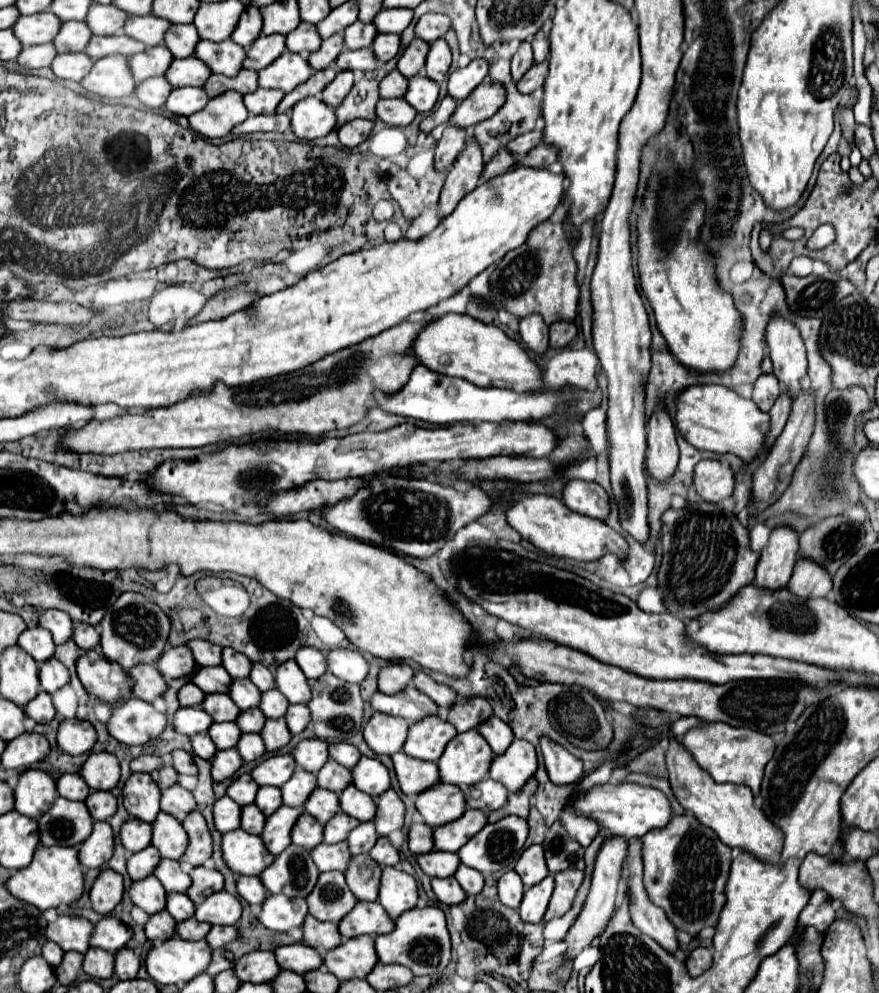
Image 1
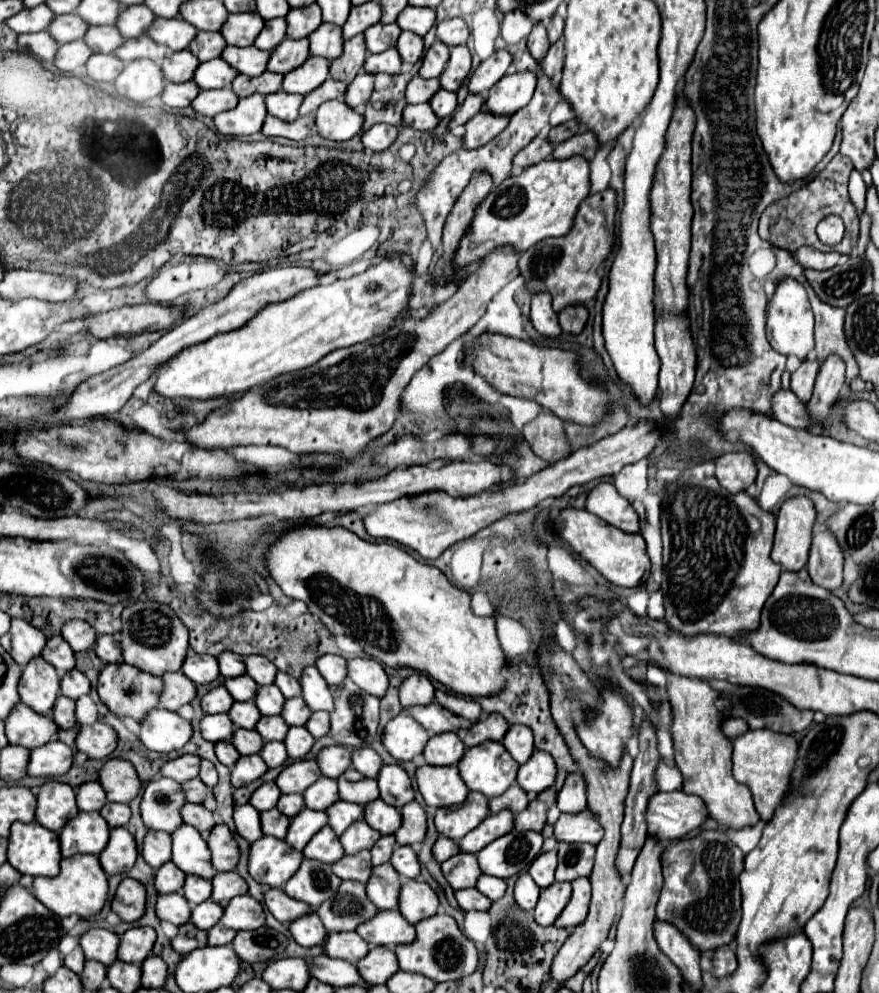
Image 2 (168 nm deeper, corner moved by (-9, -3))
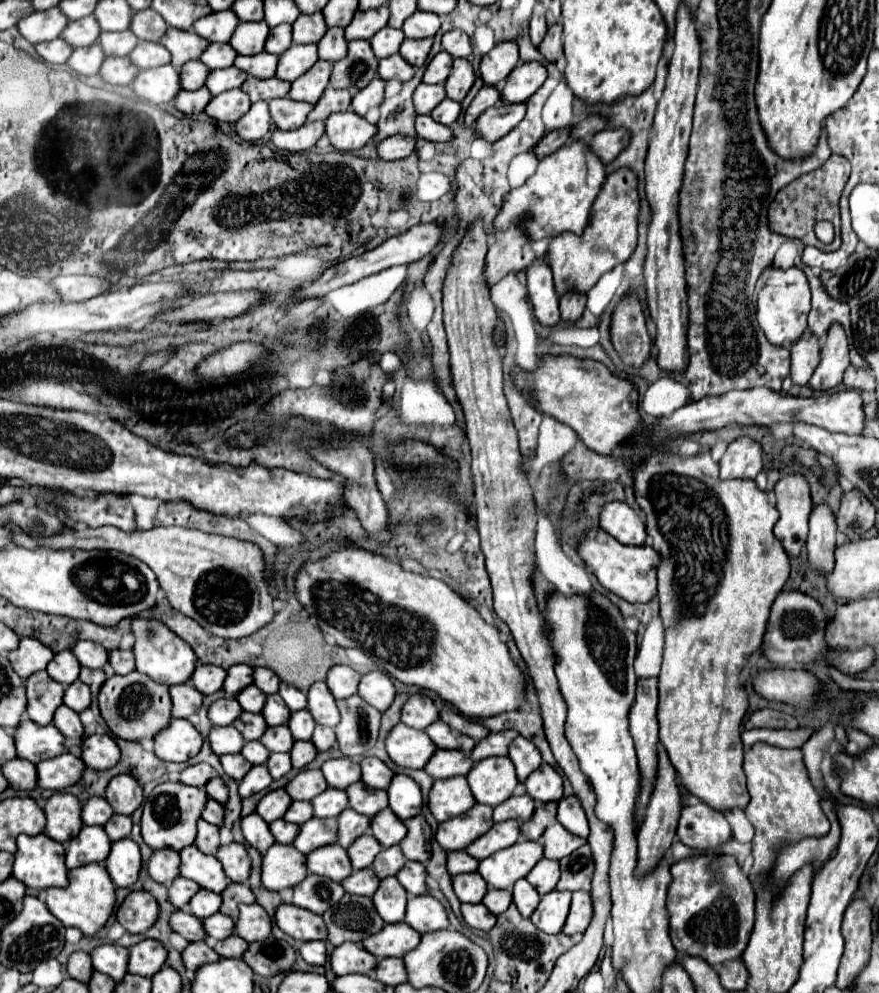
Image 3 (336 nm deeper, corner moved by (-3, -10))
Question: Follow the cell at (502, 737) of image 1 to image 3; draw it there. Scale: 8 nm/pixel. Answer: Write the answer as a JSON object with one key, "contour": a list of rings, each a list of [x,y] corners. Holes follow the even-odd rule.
{"contour":[[[516,737],[516,741],[510,745],[510,759],[516,767],[520,783],[524,783],[526,777],[542,765],[542,757],[540,757],[538,747],[524,737]]]}

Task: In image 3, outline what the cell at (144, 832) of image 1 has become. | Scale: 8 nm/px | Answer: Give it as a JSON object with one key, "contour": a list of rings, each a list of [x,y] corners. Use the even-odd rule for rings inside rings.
{"contour":[[[160,849],[154,851],[154,855],[148,861],[148,873],[158,883],[172,883],[176,877],[180,877],[180,855],[174,849]]]}

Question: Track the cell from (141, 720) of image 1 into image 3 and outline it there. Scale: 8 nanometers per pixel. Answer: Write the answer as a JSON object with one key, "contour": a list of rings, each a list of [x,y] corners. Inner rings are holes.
{"contour":[[[172,719],[172,723],[154,737],[154,753],[162,761],[188,761],[202,749],[202,735],[188,719]]]}

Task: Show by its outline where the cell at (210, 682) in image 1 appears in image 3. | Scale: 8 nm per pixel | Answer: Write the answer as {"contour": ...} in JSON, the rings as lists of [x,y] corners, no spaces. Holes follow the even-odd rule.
{"contour":[[[250,685],[248,689],[240,691],[236,699],[240,701],[240,705],[242,705],[242,709],[244,709],[244,711],[260,713],[260,709],[264,707],[264,697],[266,697],[266,695],[262,695],[262,693],[260,693],[260,689],[256,689],[256,685]]]}

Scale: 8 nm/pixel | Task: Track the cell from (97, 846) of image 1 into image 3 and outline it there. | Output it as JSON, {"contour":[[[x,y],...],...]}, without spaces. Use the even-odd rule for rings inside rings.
{"contour":[[[130,837],[112,843],[112,851],[106,859],[106,869],[116,887],[134,885],[138,881],[140,867],[142,867],[142,855],[138,845]]]}

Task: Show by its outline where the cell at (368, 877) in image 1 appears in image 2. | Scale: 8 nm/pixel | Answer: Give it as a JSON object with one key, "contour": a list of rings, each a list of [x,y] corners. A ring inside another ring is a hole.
{"contour":[[[392,864],[374,866],[370,882],[366,882],[366,896],[378,906],[378,910],[394,910],[398,906],[400,884],[400,876]]]}

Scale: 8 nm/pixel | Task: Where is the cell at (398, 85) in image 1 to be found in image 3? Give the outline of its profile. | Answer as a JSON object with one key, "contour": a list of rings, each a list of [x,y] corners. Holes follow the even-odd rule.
{"contour":[[[418,85],[414,91],[414,105],[420,115],[428,115],[442,99],[446,99],[446,89],[442,85]]]}

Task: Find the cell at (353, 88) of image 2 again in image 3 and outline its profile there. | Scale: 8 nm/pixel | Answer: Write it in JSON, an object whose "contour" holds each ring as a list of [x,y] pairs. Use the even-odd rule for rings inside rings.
{"contour":[[[374,79],[368,87],[358,91],[352,99],[352,111],[358,115],[366,115],[368,109],[378,107],[384,101],[384,87],[386,87],[384,79]]]}

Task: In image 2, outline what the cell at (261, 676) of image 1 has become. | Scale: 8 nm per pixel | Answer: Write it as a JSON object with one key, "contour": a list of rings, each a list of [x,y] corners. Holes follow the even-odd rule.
{"contour":[[[278,672],[278,674],[276,674],[274,684],[282,690],[284,698],[292,698],[292,696],[298,696],[298,694],[300,694],[300,684],[298,684],[298,680],[292,678],[292,676],[288,676],[288,674],[284,674],[284,672]]]}

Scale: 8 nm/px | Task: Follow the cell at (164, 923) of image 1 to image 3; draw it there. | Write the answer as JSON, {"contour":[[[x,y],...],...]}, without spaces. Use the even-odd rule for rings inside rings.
{"contour":[[[190,943],[182,951],[182,959],[184,959],[186,969],[194,971],[194,969],[198,969],[198,965],[202,965],[202,963],[214,963],[214,961],[220,961],[222,957],[208,943]]]}

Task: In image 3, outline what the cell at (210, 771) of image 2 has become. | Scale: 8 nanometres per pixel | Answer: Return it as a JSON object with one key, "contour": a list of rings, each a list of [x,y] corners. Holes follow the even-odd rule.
{"contour":[[[214,777],[206,787],[206,793],[214,799],[214,801],[218,801],[218,803],[226,803],[228,801],[228,787],[224,785],[224,781],[220,779],[220,777]]]}

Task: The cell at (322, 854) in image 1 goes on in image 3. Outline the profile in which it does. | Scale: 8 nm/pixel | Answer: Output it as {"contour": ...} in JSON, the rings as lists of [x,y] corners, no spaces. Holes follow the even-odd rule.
{"contour":[[[368,867],[368,869],[362,869],[362,871],[354,871],[350,877],[344,879],[342,887],[348,891],[348,893],[354,893],[354,895],[366,895],[366,897],[372,897],[372,893],[376,893],[380,885],[380,879],[376,877],[374,869]]]}

